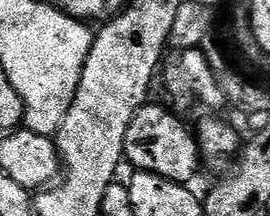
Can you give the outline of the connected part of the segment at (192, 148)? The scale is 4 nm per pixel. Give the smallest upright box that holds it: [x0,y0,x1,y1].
[123,104,201,184]

